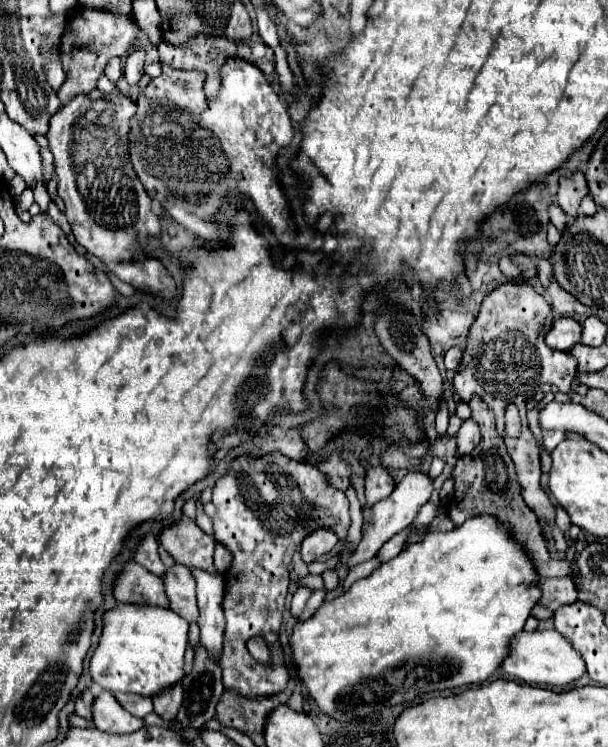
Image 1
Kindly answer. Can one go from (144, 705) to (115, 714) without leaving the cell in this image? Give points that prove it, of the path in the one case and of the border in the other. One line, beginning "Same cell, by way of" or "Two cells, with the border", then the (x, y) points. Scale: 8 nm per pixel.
Two cells, with the border (114, 694), (115, 699), (121, 704), (123, 709), (126, 709), (135, 717), (143, 718)

